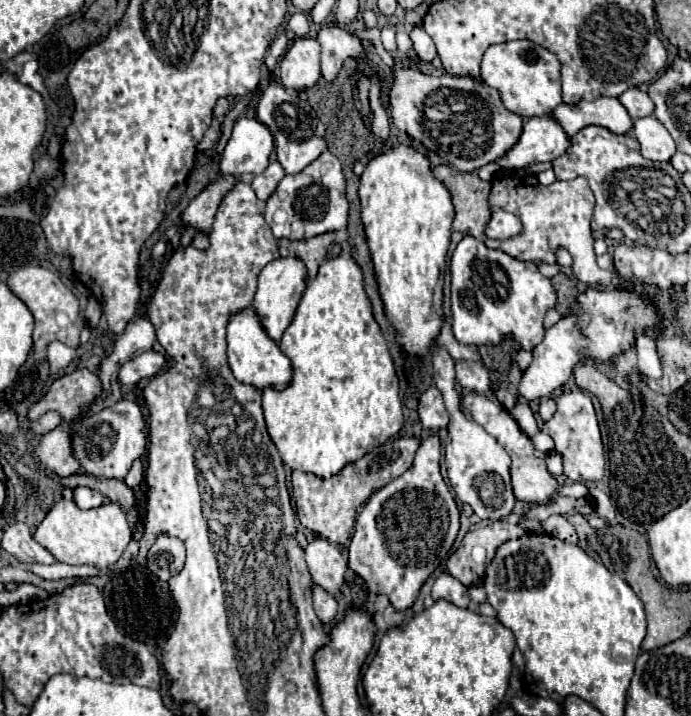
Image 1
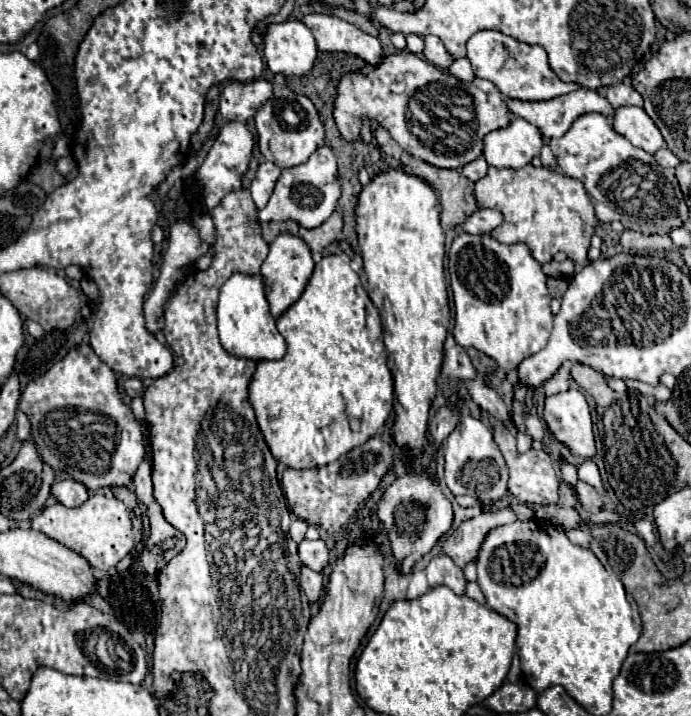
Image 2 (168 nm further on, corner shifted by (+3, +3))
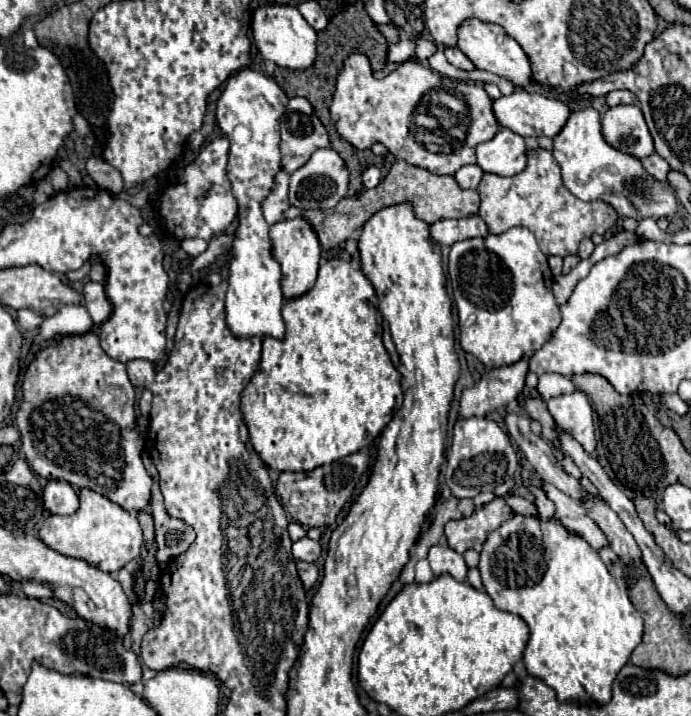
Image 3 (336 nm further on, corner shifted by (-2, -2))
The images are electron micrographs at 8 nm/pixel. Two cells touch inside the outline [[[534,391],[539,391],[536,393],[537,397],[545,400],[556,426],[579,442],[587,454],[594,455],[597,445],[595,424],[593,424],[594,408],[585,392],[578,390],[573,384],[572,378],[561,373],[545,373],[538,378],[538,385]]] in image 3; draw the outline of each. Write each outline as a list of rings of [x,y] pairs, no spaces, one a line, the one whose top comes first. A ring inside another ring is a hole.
[[[545,373],[538,378],[538,385],[535,388],[537,397],[545,402],[559,395],[573,393],[576,391],[576,385],[572,378],[561,373]]]
[[[576,389],[573,393],[553,397],[546,404],[556,426],[579,442],[587,454],[594,455],[597,445],[594,408],[585,392]]]

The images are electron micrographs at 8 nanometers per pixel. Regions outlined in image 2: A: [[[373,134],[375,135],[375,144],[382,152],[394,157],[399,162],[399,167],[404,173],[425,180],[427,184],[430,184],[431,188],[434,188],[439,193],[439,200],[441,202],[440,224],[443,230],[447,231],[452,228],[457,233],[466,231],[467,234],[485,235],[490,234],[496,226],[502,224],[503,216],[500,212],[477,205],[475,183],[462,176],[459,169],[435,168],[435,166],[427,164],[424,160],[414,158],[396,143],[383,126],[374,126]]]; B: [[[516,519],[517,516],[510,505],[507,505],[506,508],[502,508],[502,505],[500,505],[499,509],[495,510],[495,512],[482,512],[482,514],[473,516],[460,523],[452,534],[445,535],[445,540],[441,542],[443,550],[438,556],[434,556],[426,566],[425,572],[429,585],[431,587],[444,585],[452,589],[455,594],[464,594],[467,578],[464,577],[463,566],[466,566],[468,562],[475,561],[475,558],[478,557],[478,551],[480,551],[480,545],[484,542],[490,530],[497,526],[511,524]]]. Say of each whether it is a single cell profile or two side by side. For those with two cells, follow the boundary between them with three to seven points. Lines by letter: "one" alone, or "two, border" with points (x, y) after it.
A: two, border (479, 207), (465, 218), (452, 228)
B: two, border (442, 551), (452, 560), (462, 568)

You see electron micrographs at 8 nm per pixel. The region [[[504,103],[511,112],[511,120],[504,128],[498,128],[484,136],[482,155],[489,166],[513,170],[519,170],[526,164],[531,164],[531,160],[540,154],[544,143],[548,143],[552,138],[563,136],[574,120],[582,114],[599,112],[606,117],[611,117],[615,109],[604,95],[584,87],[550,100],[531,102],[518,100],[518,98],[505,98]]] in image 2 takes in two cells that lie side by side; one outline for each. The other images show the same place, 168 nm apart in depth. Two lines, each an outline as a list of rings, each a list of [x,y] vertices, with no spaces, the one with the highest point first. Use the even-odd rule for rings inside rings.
[[[579,88],[568,94],[551,98],[550,100],[537,100],[531,102],[529,100],[518,100],[518,98],[505,98],[506,108],[511,112],[513,117],[523,118],[538,128],[542,139],[548,143],[552,138],[559,138],[570,128],[574,120],[582,114],[589,114],[590,112],[599,112],[606,117],[611,117],[614,113],[614,107],[606,100],[604,95],[599,94],[596,90],[589,90],[589,88]]]
[[[512,116],[507,126],[484,136],[482,155],[489,166],[519,170],[531,164],[544,143],[538,128]]]

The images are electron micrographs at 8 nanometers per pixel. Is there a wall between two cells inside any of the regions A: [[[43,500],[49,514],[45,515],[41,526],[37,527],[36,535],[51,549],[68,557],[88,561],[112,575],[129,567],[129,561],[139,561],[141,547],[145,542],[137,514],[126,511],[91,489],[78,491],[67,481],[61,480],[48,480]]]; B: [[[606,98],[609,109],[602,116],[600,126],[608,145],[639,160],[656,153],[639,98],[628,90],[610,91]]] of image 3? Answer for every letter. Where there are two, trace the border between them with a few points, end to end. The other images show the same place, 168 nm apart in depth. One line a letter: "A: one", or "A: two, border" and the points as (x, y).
A: two, border (79, 491), (79, 505), (73, 513), (69, 515), (48, 514)
B: two, border (639, 106), (635, 104), (616, 104), (609, 108)

